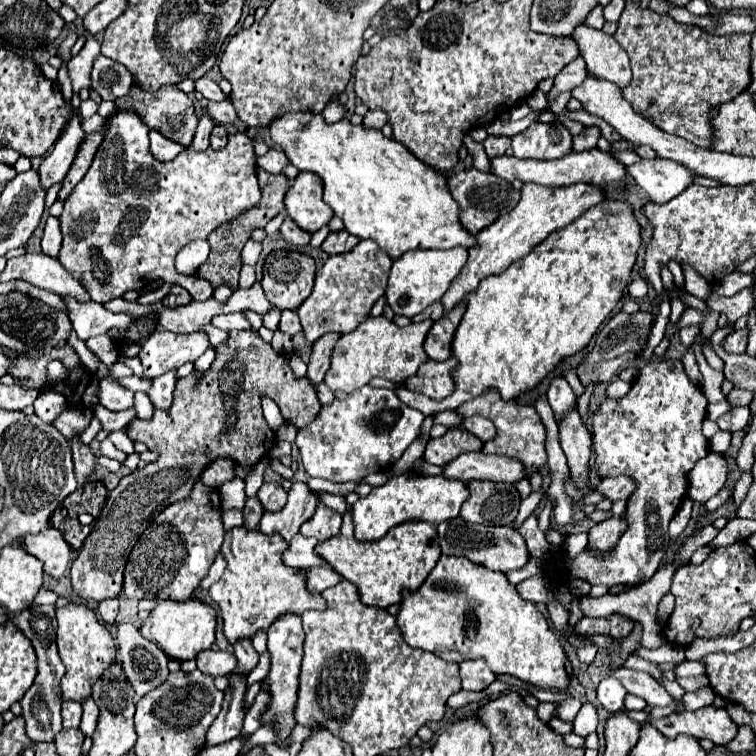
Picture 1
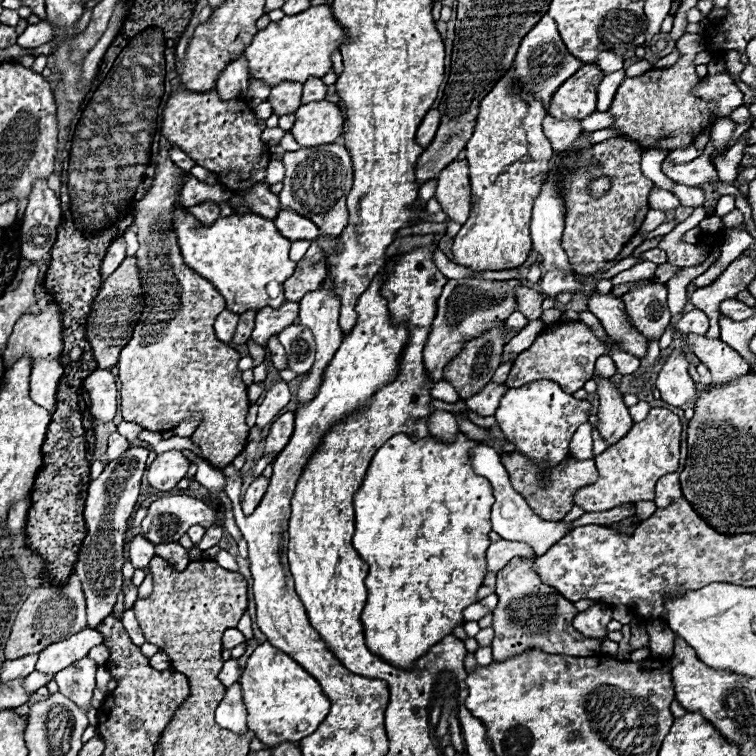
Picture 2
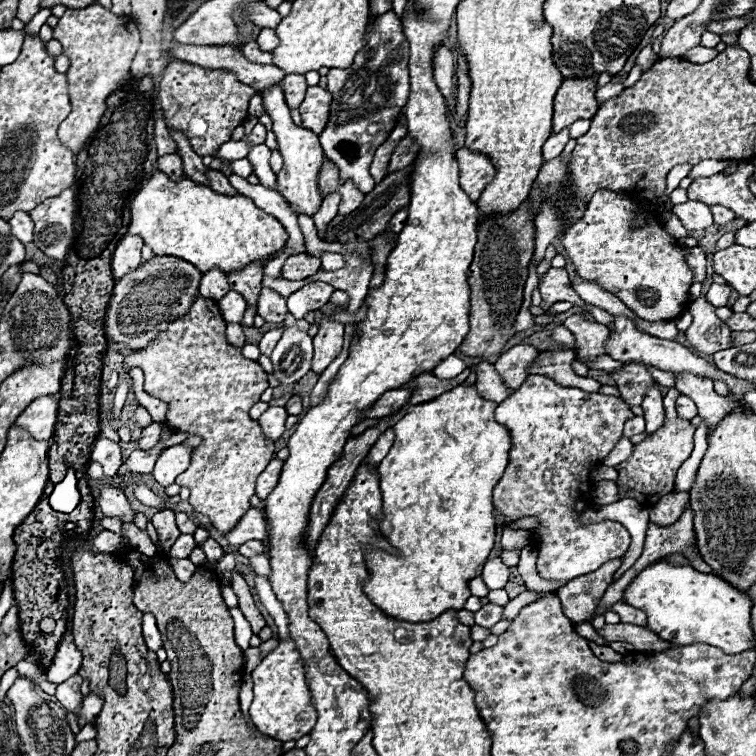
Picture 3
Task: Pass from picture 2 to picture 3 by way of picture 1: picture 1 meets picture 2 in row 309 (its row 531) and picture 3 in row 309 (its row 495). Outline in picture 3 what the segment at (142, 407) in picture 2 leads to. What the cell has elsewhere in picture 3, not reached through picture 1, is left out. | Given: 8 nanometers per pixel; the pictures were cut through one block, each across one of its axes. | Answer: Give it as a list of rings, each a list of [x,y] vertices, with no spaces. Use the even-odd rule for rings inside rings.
[[[200,296],[192,304],[188,314],[174,320],[168,330],[160,332],[158,338],[152,340],[146,348],[138,350],[132,356],[126,356],[124,370],[128,372],[132,366],[144,370],[144,390],[170,406],[166,424],[178,432],[202,436],[202,444],[192,452],[192,462],[188,470],[176,476],[176,484],[190,488],[188,502],[192,504],[194,512],[208,516],[212,526],[222,536],[226,536],[230,528],[234,528],[238,520],[242,520],[244,512],[252,508],[250,498],[256,494],[256,476],[260,476],[260,472],[276,454],[274,444],[262,436],[260,424],[248,416],[252,404],[256,404],[262,392],[268,388],[266,372],[258,362],[244,358],[242,348],[228,344],[226,322],[222,320],[218,302],[204,296]]]

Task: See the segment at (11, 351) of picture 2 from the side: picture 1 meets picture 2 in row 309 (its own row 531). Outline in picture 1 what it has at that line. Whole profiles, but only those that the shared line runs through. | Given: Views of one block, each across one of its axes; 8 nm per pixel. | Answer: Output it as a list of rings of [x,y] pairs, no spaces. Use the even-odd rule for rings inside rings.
[[[48,528],[40,534],[28,534],[24,538],[24,546],[32,556],[44,562],[44,572],[52,578],[62,578],[72,564],[72,548],[56,528]]]

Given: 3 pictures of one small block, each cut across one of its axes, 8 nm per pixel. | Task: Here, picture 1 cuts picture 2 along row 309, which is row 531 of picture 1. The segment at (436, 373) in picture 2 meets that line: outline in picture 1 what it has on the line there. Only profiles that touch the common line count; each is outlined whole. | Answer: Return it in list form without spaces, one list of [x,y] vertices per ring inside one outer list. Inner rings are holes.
[[[452,518],[448,522],[442,522],[436,526],[440,536],[440,548],[442,554],[454,554],[454,556],[466,556],[472,562],[478,562],[490,570],[498,572],[510,572],[520,570],[528,564],[528,548],[524,546],[524,538],[518,530],[512,526],[482,526],[482,524],[464,524],[464,520]]]

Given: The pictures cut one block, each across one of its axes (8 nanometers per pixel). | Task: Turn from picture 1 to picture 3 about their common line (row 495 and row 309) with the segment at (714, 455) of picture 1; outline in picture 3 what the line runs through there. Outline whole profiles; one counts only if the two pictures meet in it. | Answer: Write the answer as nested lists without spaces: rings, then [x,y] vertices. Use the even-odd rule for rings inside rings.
[[[698,296],[696,300],[692,300],[688,312],[694,320],[686,330],[686,340],[692,348],[696,348],[696,352],[712,354],[734,344],[732,330],[716,316],[714,306],[706,300],[706,296]]]

